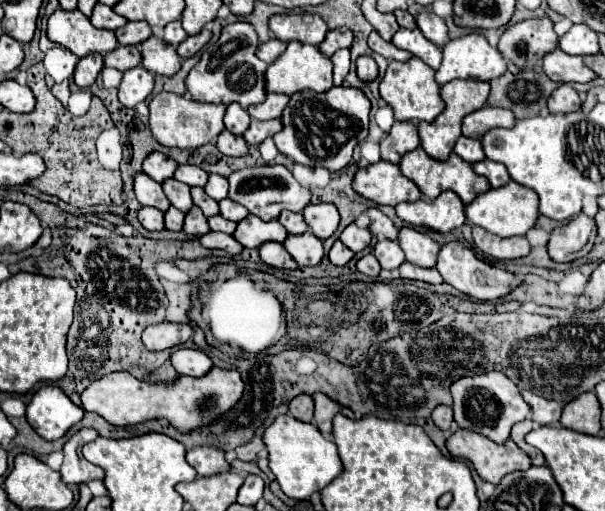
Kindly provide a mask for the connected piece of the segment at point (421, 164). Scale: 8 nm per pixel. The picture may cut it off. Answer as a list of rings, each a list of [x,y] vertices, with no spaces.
[[[416,148],[408,154],[402,156],[400,160],[400,170],[406,178],[410,178],[412,182],[416,182],[416,186],[420,188],[420,192],[424,194],[424,198],[428,200],[434,200],[440,192],[444,190],[452,190],[456,192],[464,204],[470,204],[478,194],[490,190],[490,184],[484,176],[478,176],[474,170],[472,170],[472,164],[470,162],[462,162],[460,156],[456,156],[454,152],[450,154],[448,160],[440,162],[440,160],[434,160],[434,158],[428,158],[426,152],[422,148]]]

